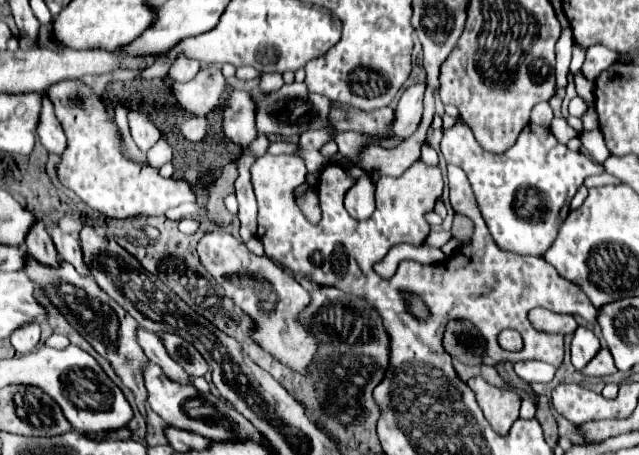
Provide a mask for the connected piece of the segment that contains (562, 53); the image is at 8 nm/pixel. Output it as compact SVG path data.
M564 30L556 44L556 84L558 88L566 88L568 82L568 66L572 60L572 30Z

